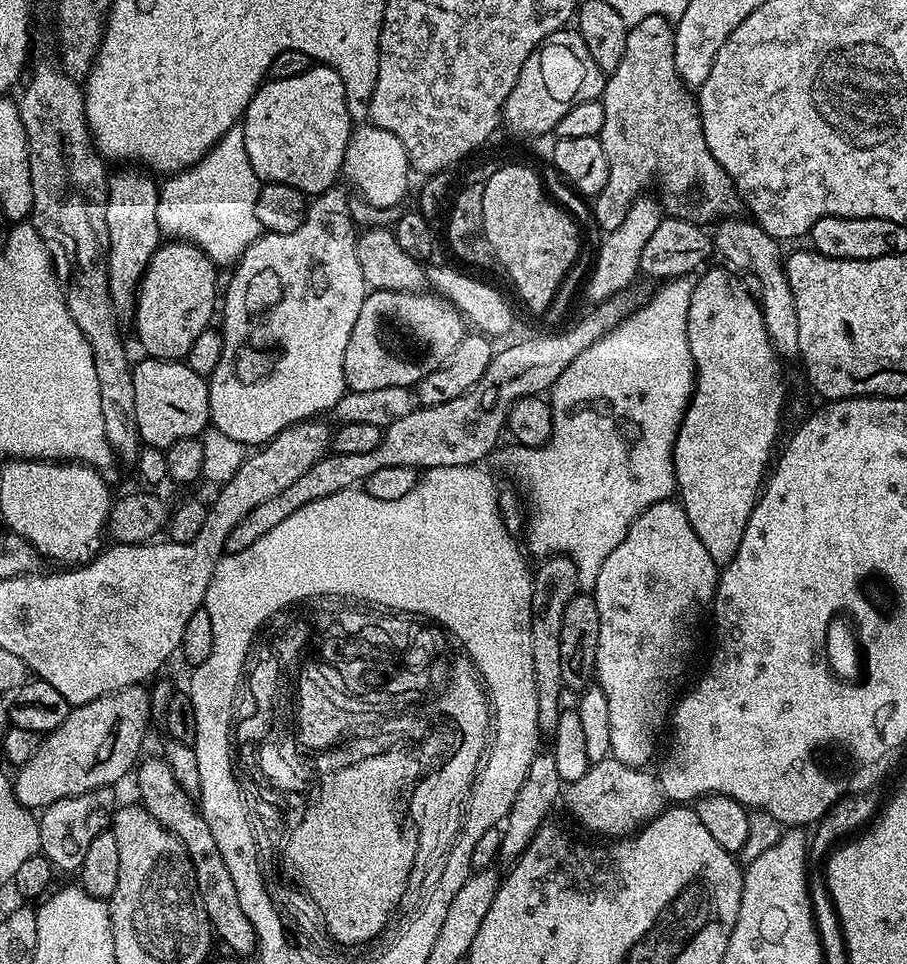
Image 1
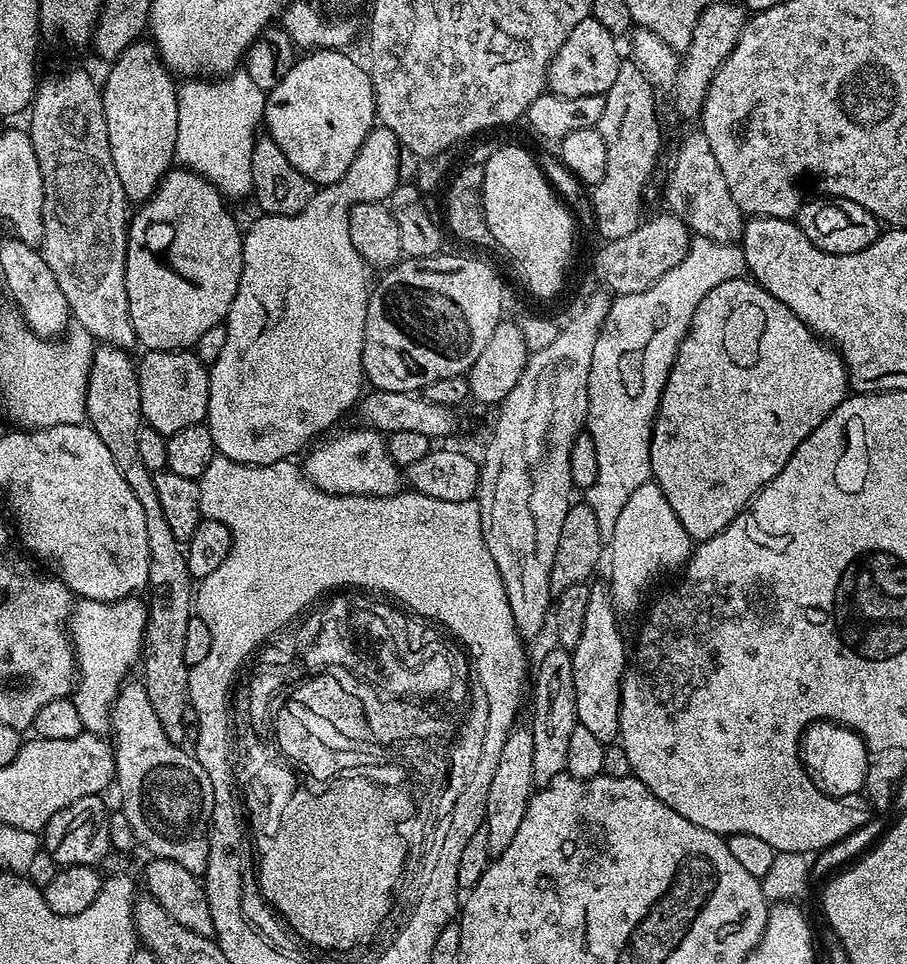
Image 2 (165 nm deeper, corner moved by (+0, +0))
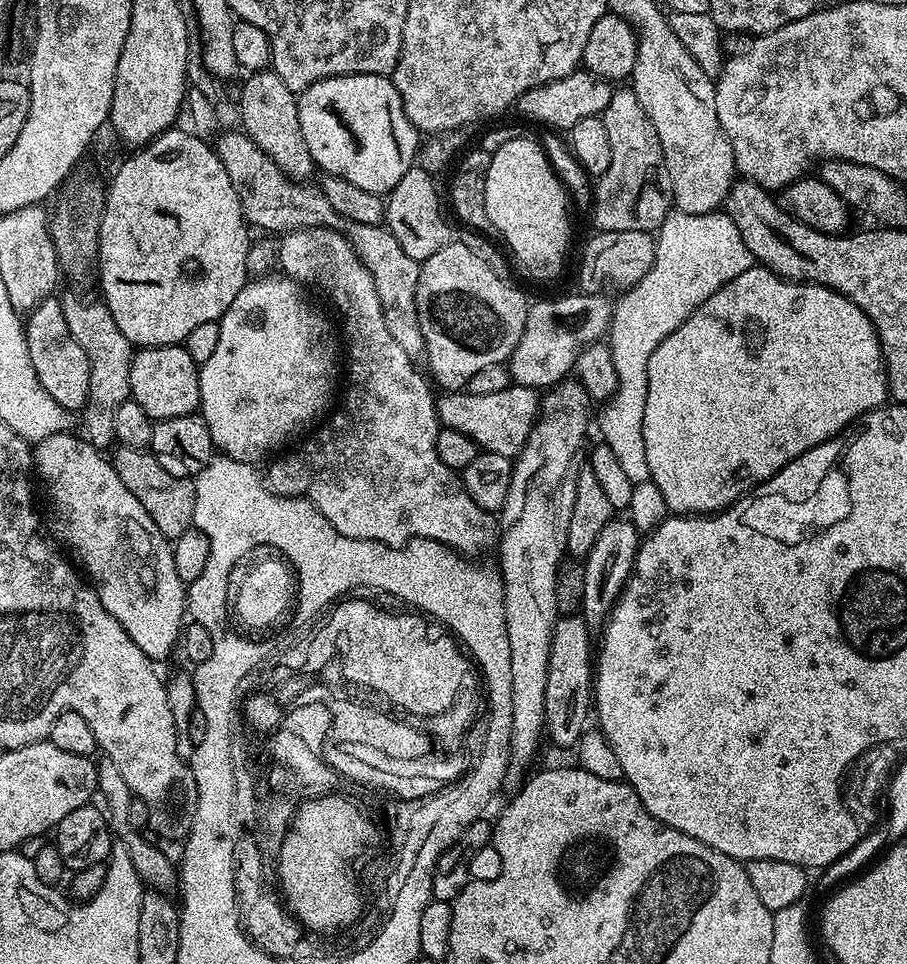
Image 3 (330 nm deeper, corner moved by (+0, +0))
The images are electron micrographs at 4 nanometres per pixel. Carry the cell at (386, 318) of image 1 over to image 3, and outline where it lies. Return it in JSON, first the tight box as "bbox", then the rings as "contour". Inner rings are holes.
{"bbox":[416,242,530,390],"contour":[[[450,242],[420,265],[416,309],[424,335],[427,371],[444,390],[460,390],[485,366],[503,364],[524,333],[530,300],[507,284],[478,253]]]}

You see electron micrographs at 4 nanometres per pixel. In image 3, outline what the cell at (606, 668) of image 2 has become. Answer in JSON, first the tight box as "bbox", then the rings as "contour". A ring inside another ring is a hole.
{"bbox":[582,518,642,626],"contour":[[[613,518],[602,526],[602,534],[590,546],[586,559],[583,561],[586,574],[586,590],[582,615],[589,626],[600,626],[607,621],[612,607],[620,596],[624,584],[632,576],[632,567],[636,564],[636,551],[640,548],[642,534],[637,531],[631,520],[627,518]]]}

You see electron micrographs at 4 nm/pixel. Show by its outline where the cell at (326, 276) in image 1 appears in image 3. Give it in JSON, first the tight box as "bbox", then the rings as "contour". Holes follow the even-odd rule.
{"bbox":[198,274,342,466],"contour":[[[264,274],[259,278],[249,279],[244,288],[238,290],[238,298],[234,298],[234,302],[230,302],[230,306],[224,311],[224,315],[221,316],[218,321],[220,326],[218,330],[218,347],[216,347],[214,354],[205,364],[199,365],[200,407],[198,412],[199,415],[203,416],[206,426],[210,430],[210,438],[212,439],[213,445],[215,445],[223,455],[234,458],[243,464],[250,464],[253,466],[259,465],[259,460],[265,459],[264,461],[267,461],[273,454],[287,449],[289,445],[293,443],[291,440],[294,439],[295,436],[301,435],[300,437],[303,437],[305,434],[311,433],[313,429],[329,415],[330,409],[333,407],[332,395],[336,392],[336,375],[338,375],[339,372],[341,375],[342,372],[341,365],[340,368],[336,365],[337,333],[336,336],[332,333],[331,322],[312,305],[311,298],[304,293],[307,292],[305,285],[297,284],[295,280],[291,280],[289,276],[283,274],[272,275],[273,274]]]}

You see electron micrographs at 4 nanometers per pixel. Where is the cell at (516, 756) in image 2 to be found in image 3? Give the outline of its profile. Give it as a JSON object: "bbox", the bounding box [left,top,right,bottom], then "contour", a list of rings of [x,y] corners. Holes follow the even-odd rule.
{"bbox":[498,378,589,769],"contour":[[[565,378],[547,389],[536,425],[524,449],[515,457],[510,494],[506,494],[506,502],[498,513],[498,571],[504,581],[506,634],[510,637],[510,698],[514,701],[509,752],[513,769],[524,768],[535,758],[540,738],[546,734],[546,674],[550,666],[550,638],[558,619],[554,582],[560,561],[568,551],[566,530],[570,530],[574,490],[589,447],[588,404],[588,391],[579,379]]]}

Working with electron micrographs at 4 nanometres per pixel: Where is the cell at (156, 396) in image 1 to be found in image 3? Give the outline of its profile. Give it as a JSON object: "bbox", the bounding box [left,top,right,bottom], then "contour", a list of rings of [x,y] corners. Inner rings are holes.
{"bbox":[130,344,200,421],"contour":[[[167,344],[157,348],[140,348],[132,357],[130,366],[130,390],[131,399],[146,410],[146,414],[152,421],[165,420],[166,418],[178,418],[179,416],[193,415],[200,407],[200,369],[186,354],[186,350],[180,344]]]}

